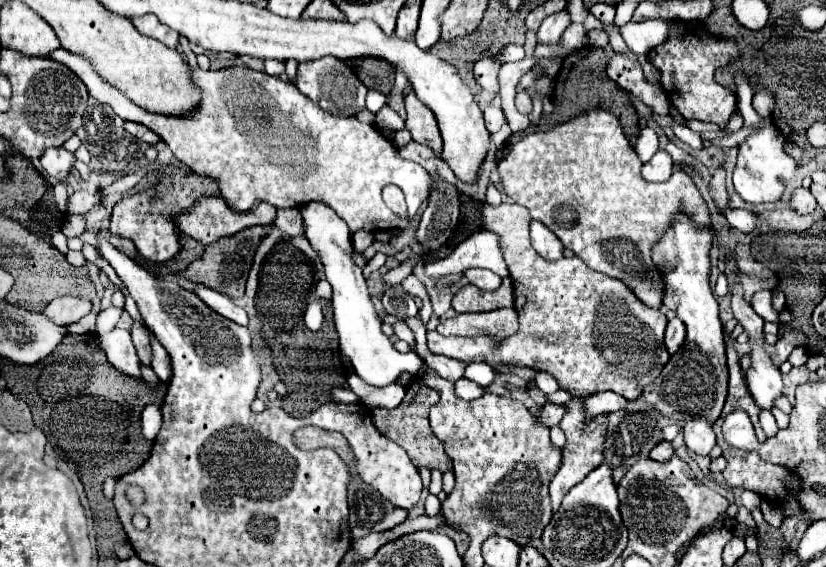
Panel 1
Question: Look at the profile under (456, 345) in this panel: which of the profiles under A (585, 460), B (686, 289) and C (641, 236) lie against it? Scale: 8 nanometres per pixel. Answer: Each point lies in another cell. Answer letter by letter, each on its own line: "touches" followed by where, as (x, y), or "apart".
A: touches (577, 396)
B: touches (657, 377)
C: touches (618, 279)

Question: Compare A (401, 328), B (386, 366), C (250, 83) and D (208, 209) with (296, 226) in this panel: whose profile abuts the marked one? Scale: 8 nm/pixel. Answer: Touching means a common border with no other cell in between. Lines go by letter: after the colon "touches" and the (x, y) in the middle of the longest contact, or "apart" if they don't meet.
A: apart
B: touches (302, 220)
C: touches (287, 207)
D: touches (276, 216)

